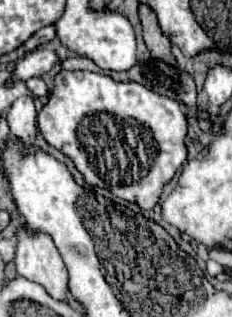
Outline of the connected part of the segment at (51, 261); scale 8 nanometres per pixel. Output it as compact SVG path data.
M24 228L18 230L16 270L26 280L42 284L42 288L56 300L66 300L68 274L66 266L46 234L30 236Z

